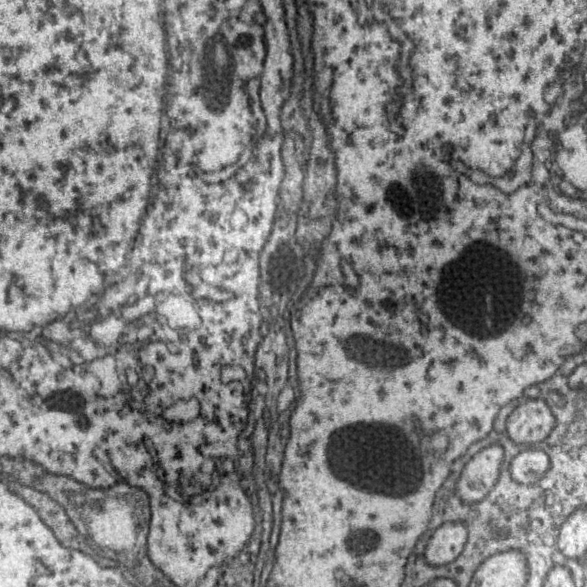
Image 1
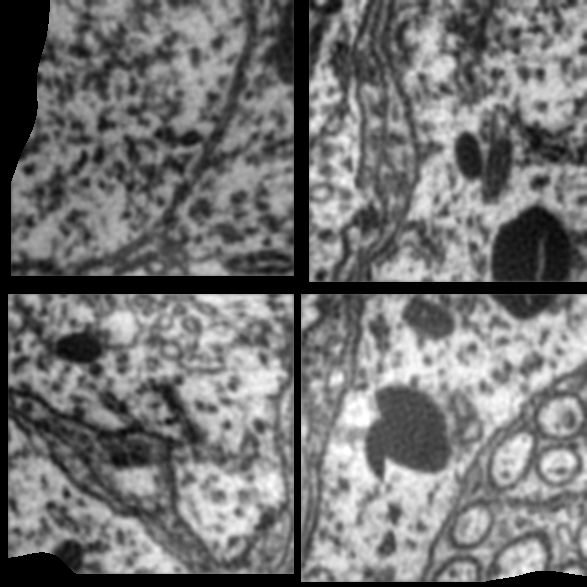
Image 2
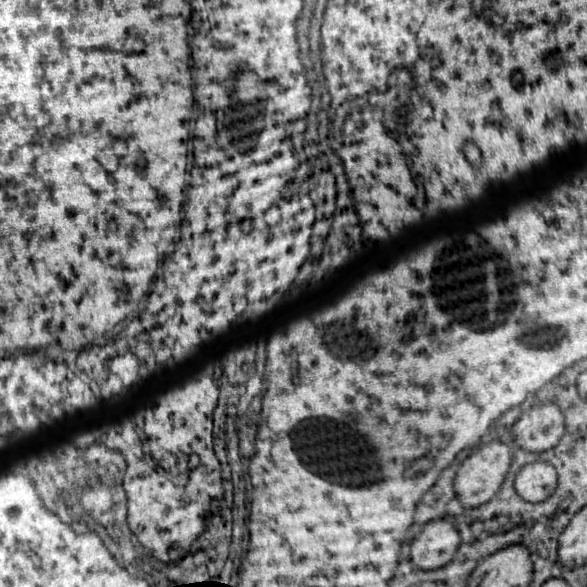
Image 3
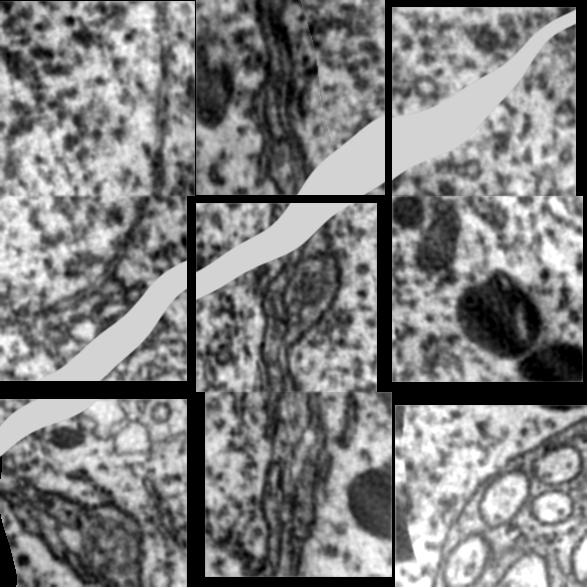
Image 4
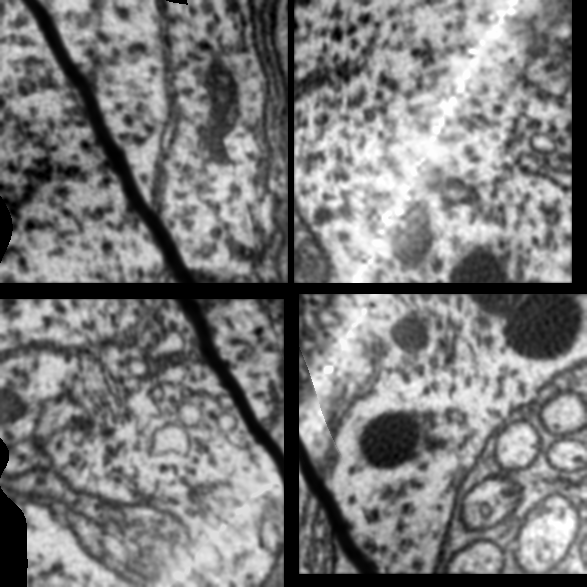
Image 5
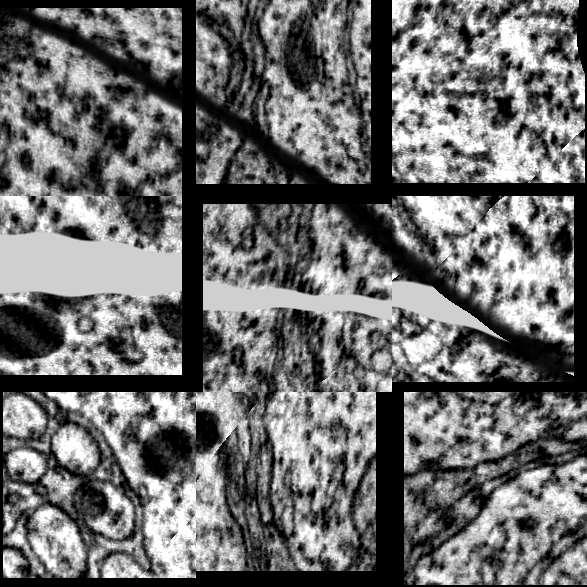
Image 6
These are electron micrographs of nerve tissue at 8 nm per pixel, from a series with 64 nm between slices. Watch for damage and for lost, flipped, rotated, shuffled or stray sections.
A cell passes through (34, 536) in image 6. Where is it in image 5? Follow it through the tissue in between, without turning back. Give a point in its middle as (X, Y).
(546, 539)

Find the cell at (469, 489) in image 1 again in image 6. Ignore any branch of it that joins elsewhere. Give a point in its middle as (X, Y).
(72, 446)

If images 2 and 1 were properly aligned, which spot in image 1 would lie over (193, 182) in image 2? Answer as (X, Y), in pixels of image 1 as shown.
(146, 215)

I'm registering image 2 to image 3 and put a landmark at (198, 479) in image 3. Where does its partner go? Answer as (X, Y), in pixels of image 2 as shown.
(257, 473)

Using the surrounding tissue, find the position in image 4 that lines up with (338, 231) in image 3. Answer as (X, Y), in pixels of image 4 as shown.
(315, 247)

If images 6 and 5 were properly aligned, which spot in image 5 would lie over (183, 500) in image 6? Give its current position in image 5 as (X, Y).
(409, 490)

